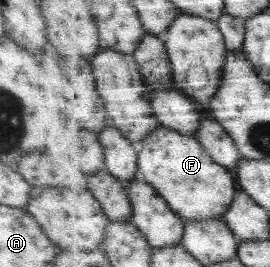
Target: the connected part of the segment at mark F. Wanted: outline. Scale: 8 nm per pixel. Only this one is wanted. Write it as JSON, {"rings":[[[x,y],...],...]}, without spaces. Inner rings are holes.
{"rings":[[[161,125],[157,131],[143,141],[138,164],[143,179],[154,185],[158,192],[162,194],[162,197],[165,197],[167,202],[170,203],[171,209],[177,212],[185,221],[225,219],[227,212],[231,210],[231,205],[235,202],[235,195],[237,195],[240,187],[237,176],[225,165],[215,161],[197,136],[181,133],[167,125]]]}

